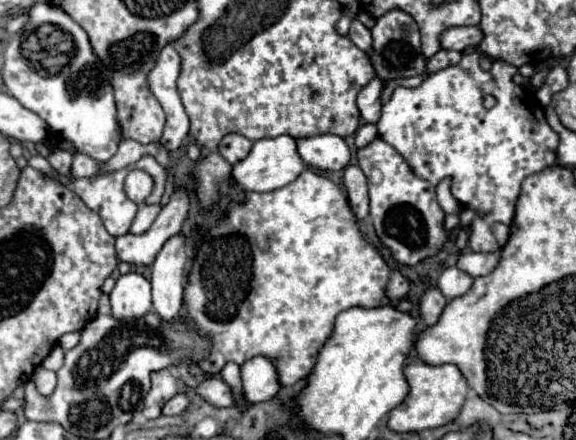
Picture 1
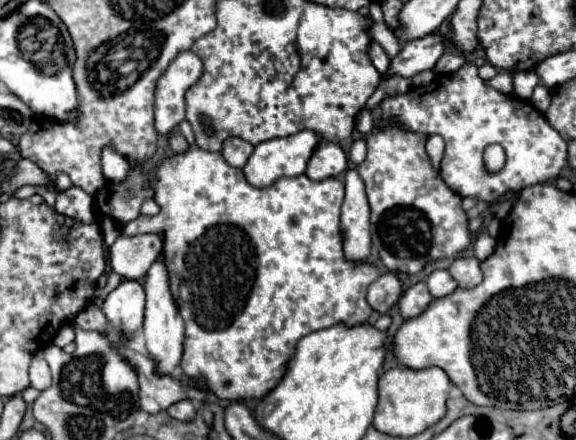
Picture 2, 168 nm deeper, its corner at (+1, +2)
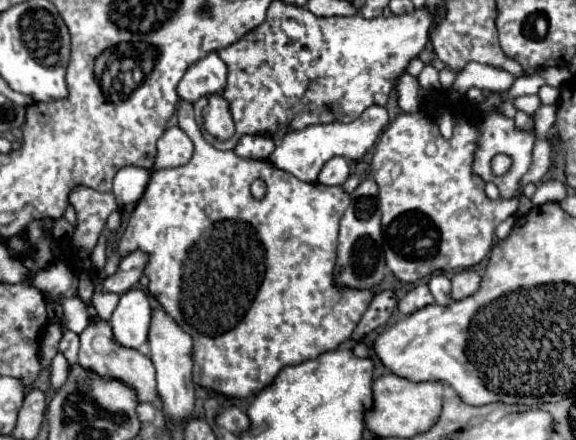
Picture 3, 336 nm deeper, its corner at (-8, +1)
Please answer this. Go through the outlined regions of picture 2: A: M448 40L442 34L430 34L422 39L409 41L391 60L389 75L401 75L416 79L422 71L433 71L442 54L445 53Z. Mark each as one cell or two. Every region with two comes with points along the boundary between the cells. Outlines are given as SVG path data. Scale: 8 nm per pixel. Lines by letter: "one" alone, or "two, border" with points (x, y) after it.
A: one

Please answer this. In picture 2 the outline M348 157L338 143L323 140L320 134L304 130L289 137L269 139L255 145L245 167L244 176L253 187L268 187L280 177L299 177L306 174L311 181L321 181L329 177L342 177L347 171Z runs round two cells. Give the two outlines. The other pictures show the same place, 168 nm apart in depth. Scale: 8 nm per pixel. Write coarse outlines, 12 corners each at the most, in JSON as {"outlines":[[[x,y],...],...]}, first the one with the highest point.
{"outlines":[[[304,130],[255,145],[244,176],[253,187],[305,174],[320,134]],[[323,140],[308,160],[311,181],[342,177],[348,157]]]}

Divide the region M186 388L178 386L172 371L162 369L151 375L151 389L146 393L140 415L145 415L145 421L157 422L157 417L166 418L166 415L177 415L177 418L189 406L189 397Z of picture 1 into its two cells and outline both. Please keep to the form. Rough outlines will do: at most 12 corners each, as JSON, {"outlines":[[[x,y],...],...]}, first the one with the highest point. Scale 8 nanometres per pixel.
{"outlines":[[[172,371],[151,375],[140,415],[157,422],[162,405],[186,388],[178,386]],[[178,393],[162,405],[162,417],[177,415],[189,406],[186,393]]]}

